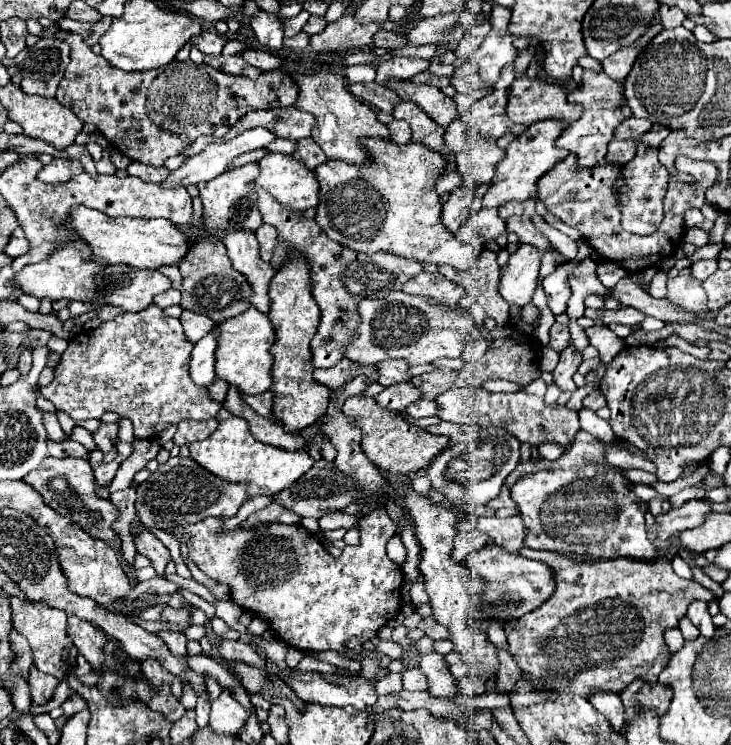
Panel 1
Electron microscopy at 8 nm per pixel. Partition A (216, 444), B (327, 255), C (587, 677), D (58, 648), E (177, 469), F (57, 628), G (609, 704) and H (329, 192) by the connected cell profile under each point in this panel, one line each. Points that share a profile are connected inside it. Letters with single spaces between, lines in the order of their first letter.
A
B
C
D F
E
G
H

